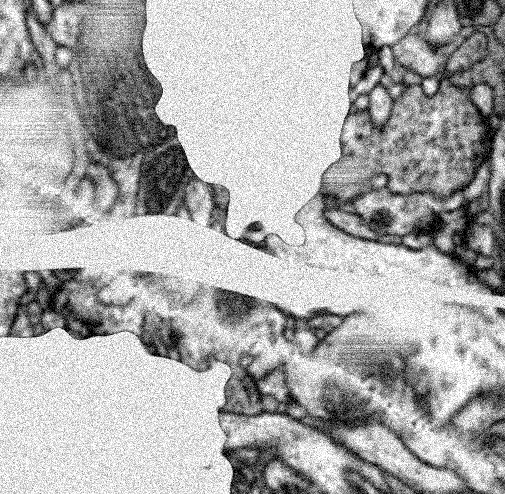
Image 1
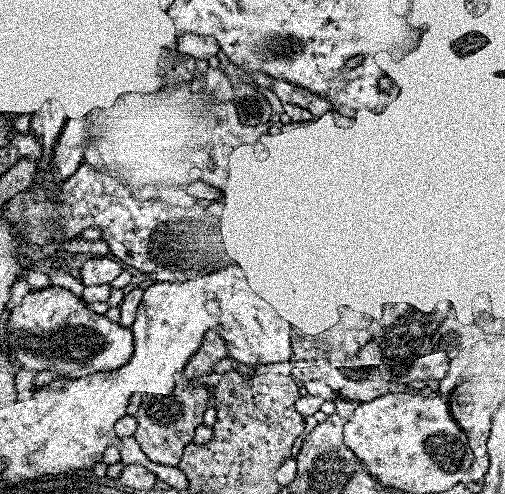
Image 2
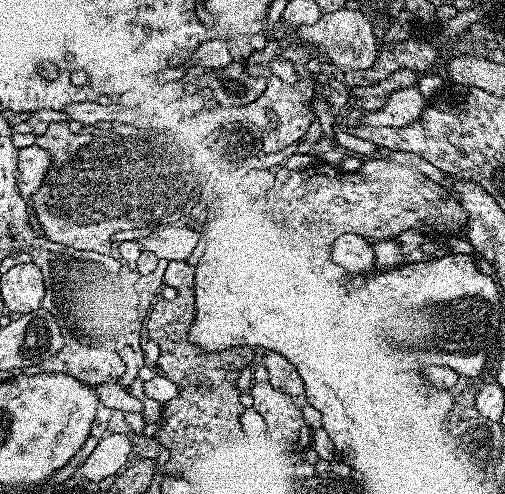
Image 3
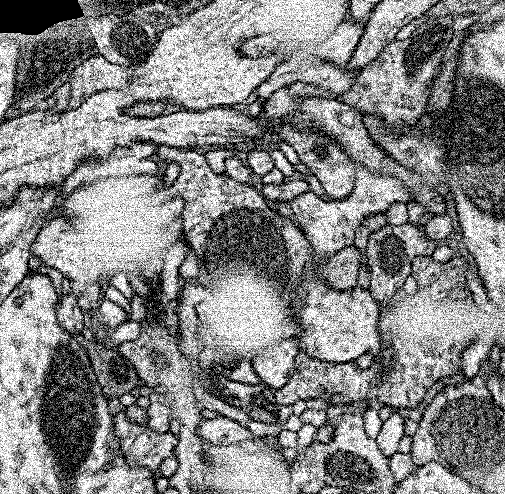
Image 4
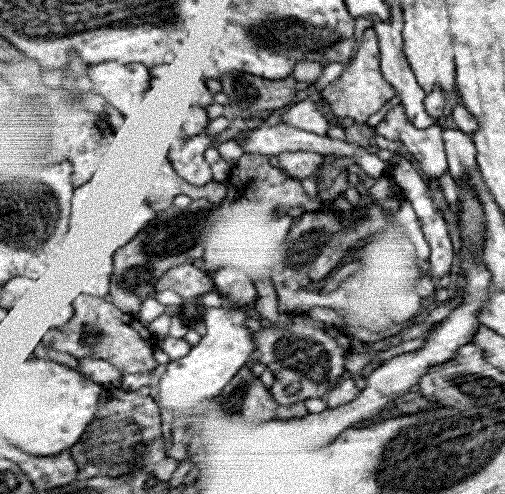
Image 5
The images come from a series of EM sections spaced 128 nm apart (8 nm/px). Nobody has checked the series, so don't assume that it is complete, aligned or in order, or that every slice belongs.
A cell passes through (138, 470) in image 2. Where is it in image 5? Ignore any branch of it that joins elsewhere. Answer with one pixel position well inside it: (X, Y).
(346, 392)

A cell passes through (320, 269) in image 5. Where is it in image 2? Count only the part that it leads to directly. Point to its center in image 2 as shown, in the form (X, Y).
(177, 244)

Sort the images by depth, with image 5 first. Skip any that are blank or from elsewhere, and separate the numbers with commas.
5, 4, 2, 1, 3

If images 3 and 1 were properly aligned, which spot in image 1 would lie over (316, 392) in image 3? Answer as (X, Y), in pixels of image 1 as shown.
(393, 252)

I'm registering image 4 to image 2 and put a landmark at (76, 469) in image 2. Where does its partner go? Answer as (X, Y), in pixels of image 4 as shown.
(445, 177)

